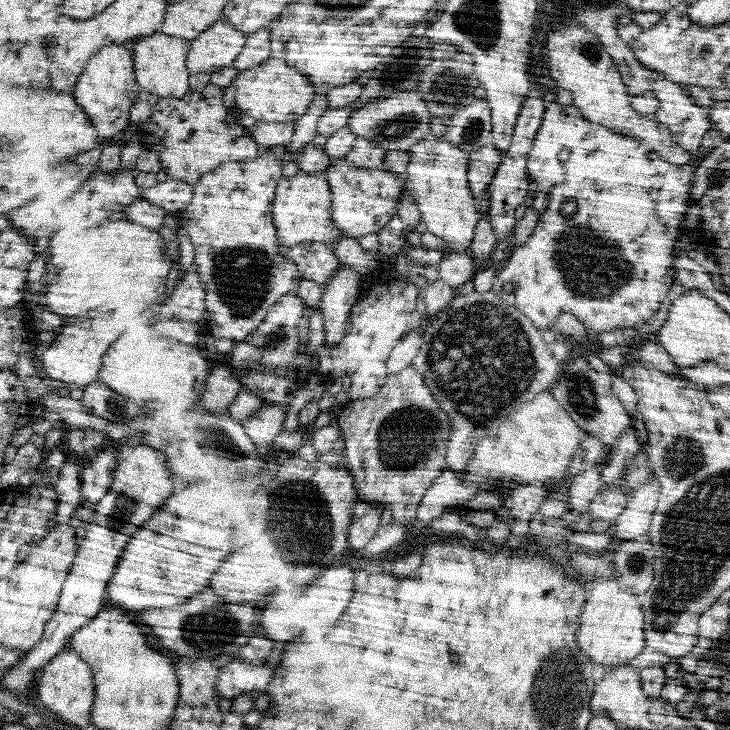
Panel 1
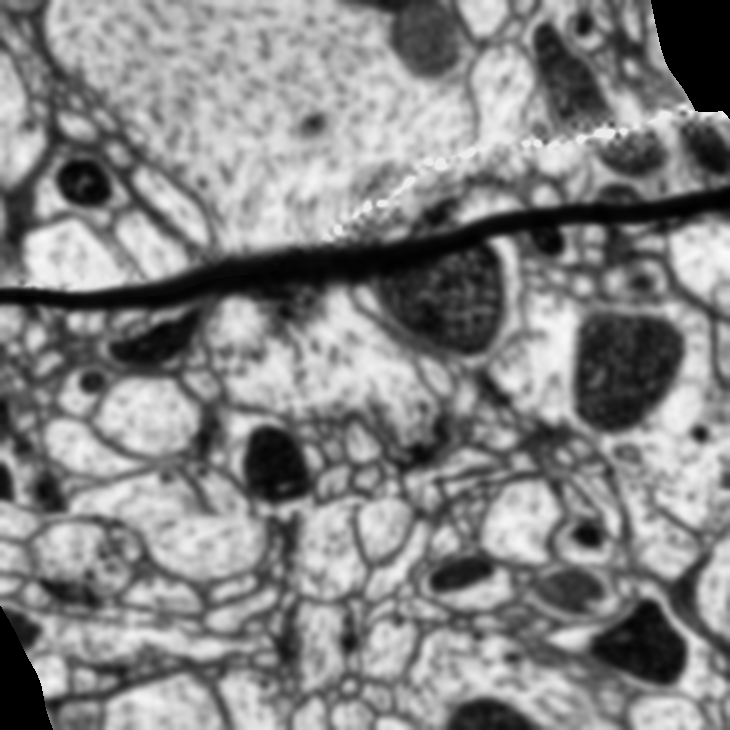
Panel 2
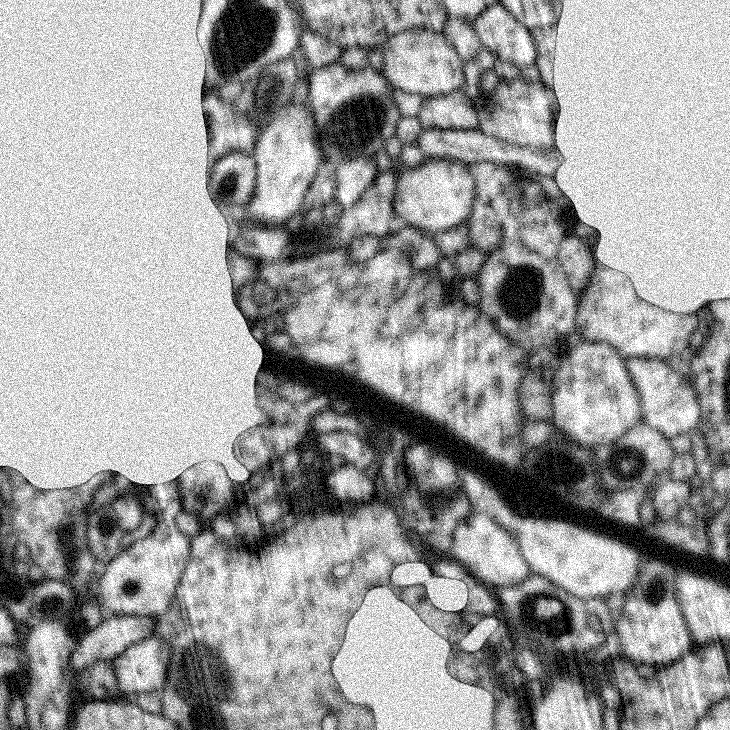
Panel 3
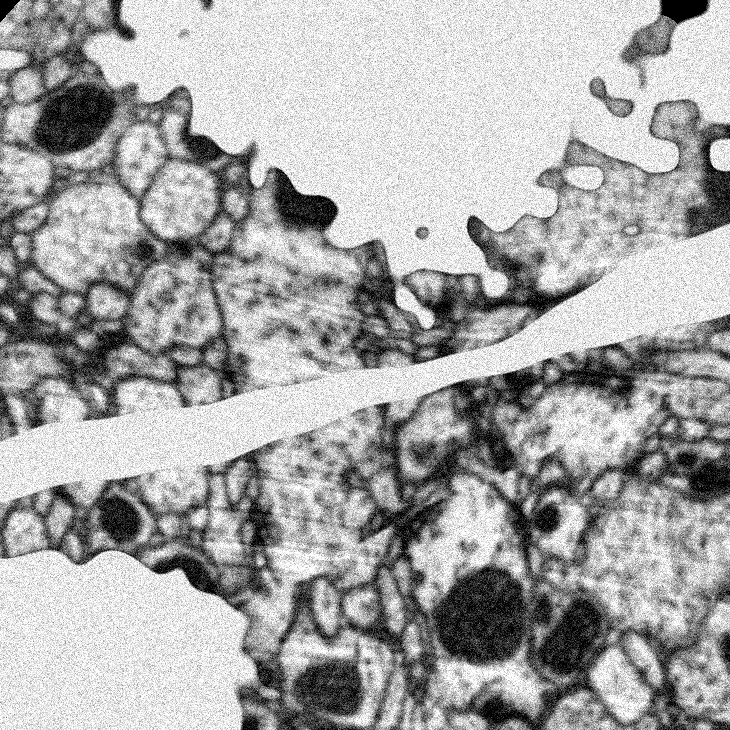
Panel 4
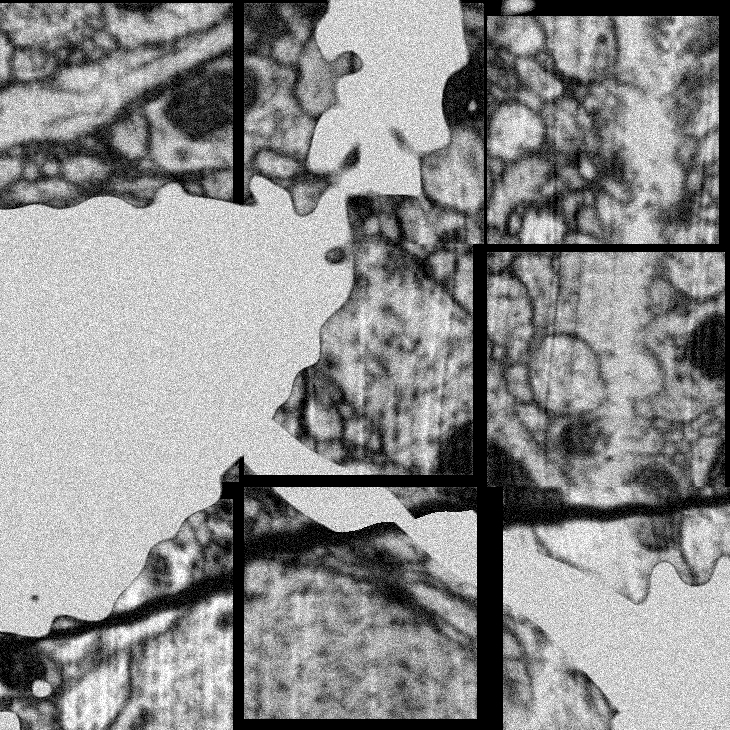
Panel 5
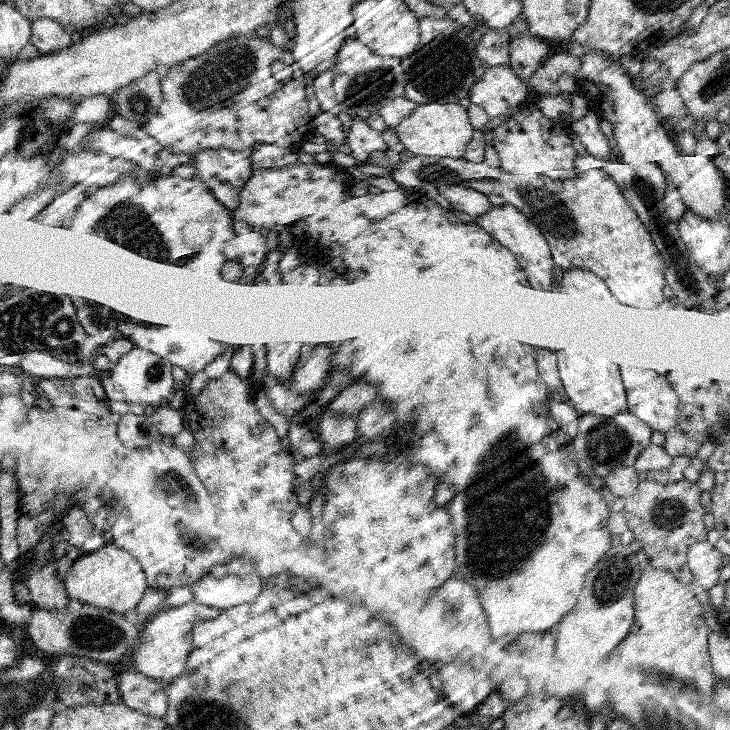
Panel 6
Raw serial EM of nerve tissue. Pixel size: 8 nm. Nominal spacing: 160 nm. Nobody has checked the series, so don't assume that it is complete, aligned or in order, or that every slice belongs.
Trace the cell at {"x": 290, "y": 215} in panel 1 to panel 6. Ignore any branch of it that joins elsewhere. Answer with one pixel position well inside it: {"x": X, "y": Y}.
{"x": 437, "y": 130}

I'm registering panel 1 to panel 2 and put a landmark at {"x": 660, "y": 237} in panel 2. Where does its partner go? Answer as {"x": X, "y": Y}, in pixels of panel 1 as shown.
{"x": 674, "y": 359}

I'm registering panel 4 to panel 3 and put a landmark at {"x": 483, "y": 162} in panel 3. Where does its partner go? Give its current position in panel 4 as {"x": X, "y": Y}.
{"x": 107, "y": 396}

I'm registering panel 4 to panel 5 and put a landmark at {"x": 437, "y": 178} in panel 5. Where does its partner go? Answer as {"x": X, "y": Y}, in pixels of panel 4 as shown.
{"x": 186, "y": 485}

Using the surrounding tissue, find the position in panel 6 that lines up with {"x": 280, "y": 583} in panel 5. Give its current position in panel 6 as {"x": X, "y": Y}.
{"x": 315, "y": 605}

